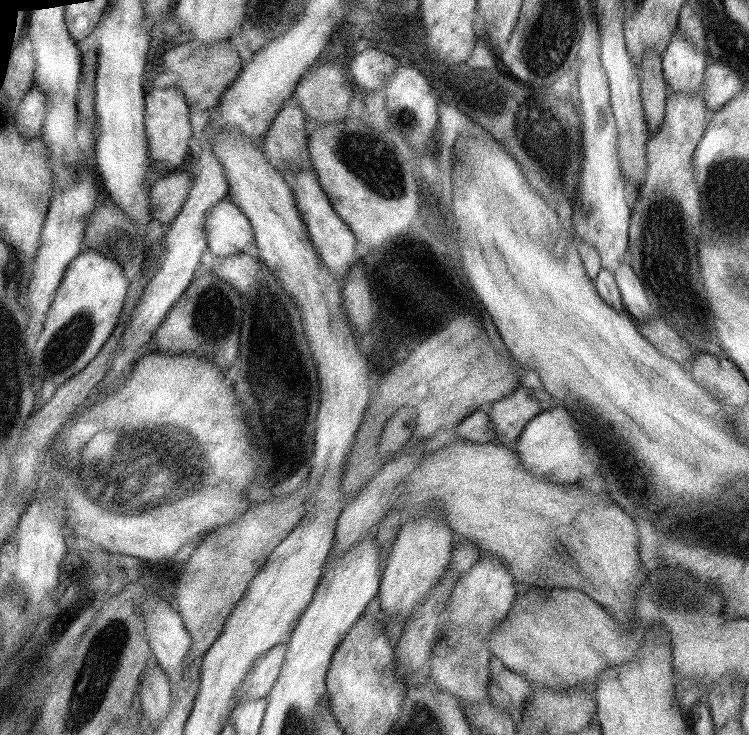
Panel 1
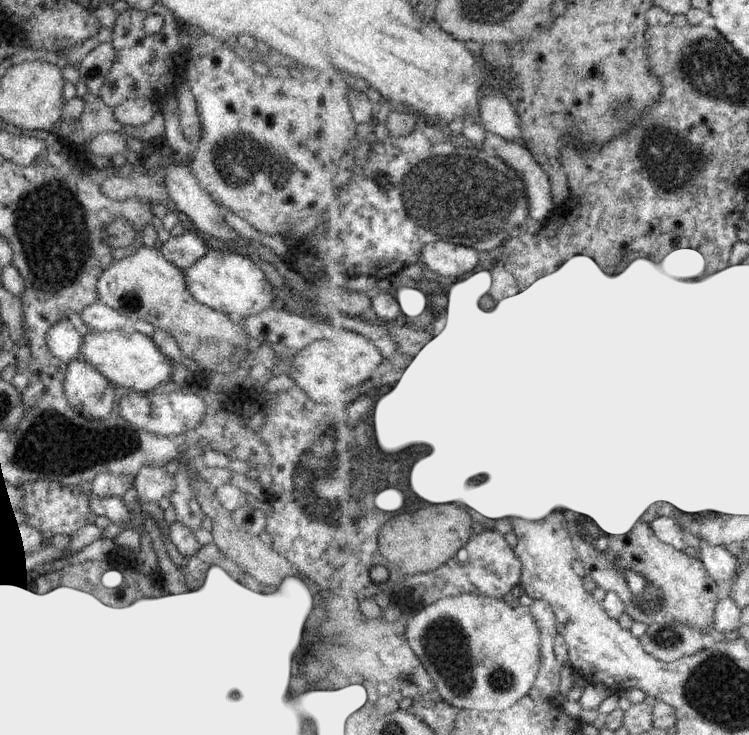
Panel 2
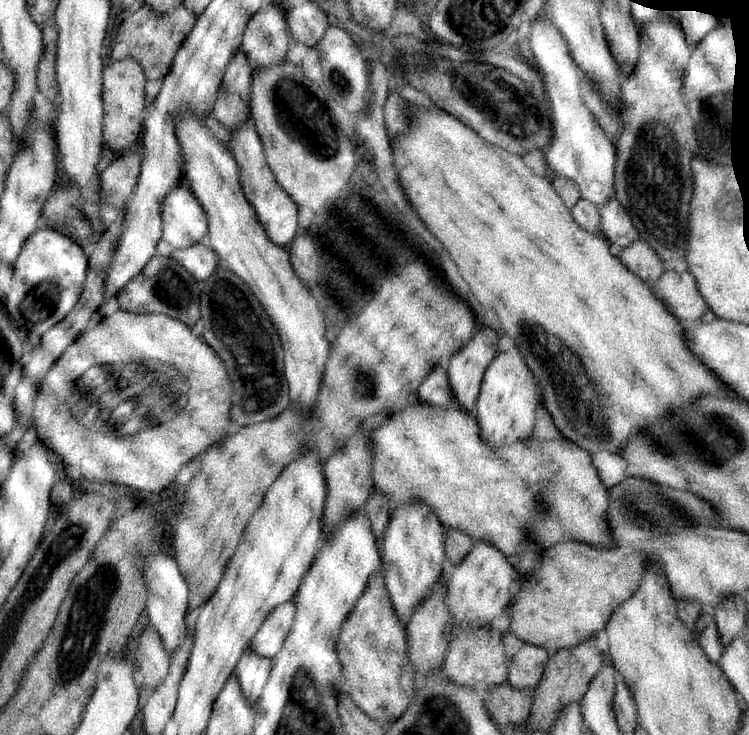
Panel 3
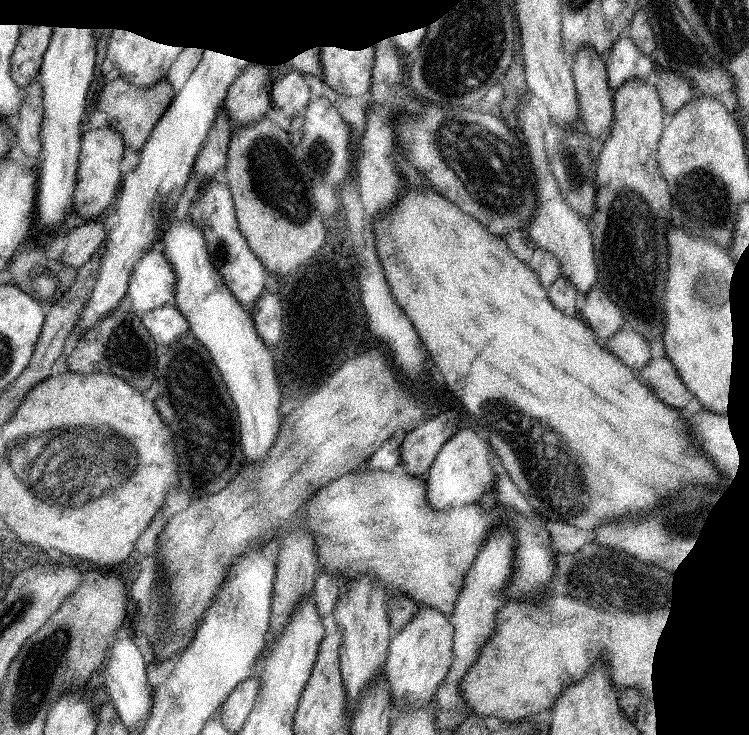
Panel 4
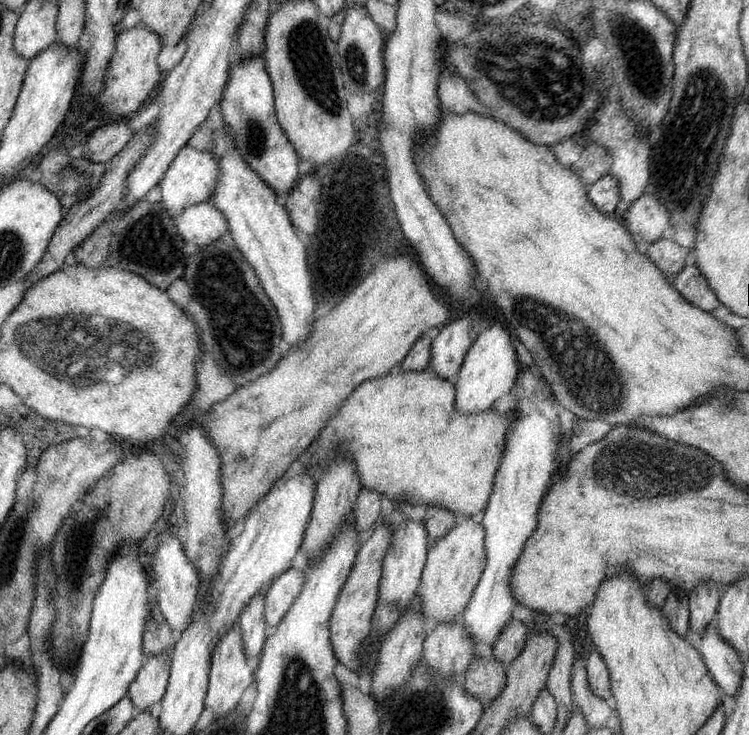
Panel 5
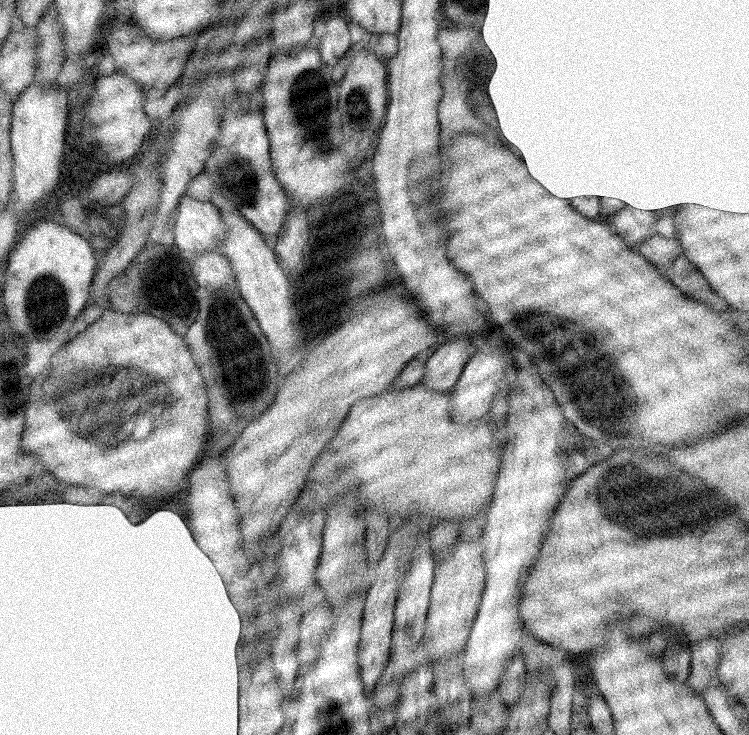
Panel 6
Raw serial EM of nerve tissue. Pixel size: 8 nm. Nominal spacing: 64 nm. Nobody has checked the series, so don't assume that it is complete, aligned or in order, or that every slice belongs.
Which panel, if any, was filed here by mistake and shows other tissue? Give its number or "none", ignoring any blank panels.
2

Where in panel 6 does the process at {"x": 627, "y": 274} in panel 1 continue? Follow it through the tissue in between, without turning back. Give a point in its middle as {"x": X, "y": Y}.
{"x": 635, "y": 222}

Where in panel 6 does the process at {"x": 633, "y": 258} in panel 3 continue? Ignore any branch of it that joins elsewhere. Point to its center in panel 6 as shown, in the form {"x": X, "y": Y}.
{"x": 666, "y": 253}

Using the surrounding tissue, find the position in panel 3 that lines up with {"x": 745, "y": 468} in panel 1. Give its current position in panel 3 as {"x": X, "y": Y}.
{"x": 678, "y": 377}

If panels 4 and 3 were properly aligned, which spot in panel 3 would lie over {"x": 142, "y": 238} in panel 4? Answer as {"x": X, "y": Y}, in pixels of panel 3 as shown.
{"x": 172, "y": 176}

